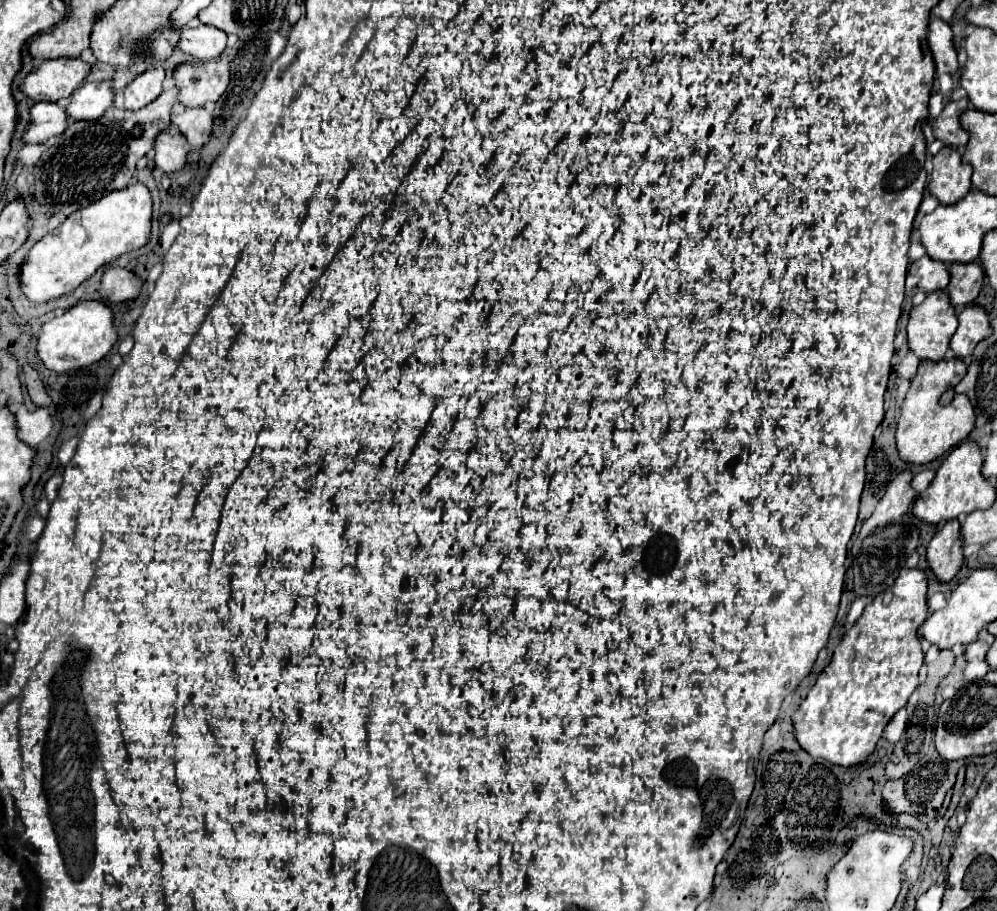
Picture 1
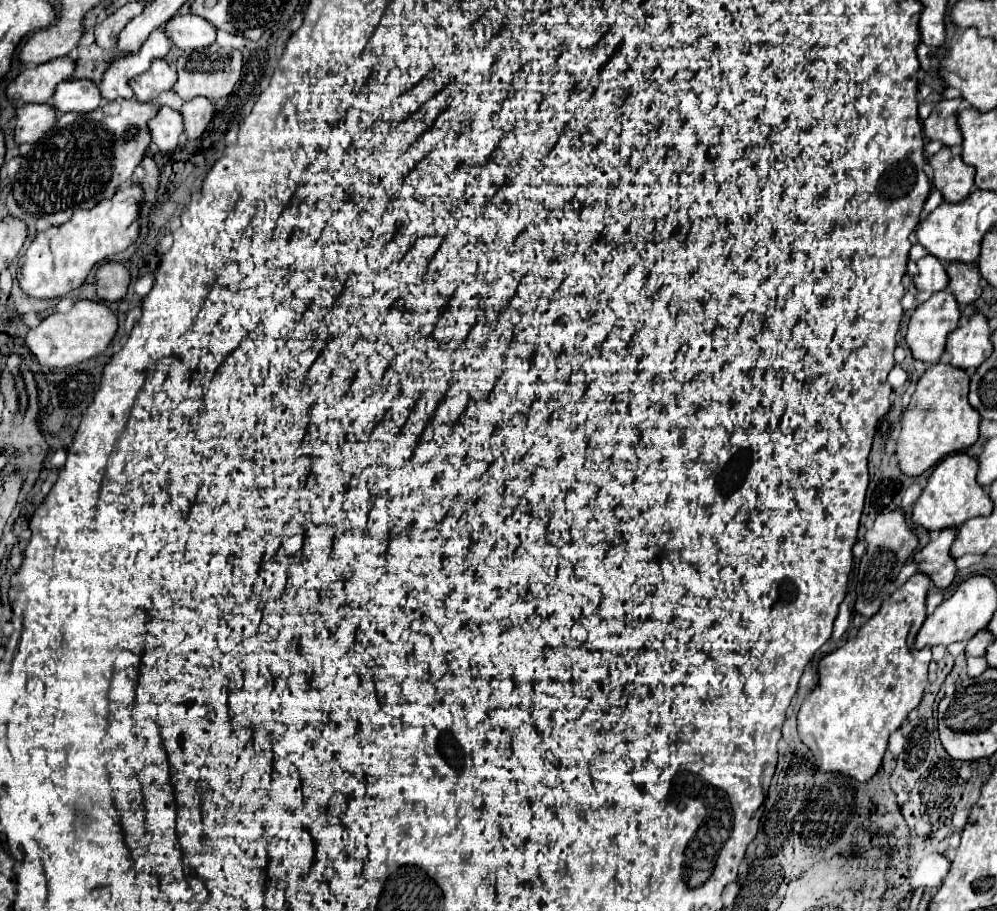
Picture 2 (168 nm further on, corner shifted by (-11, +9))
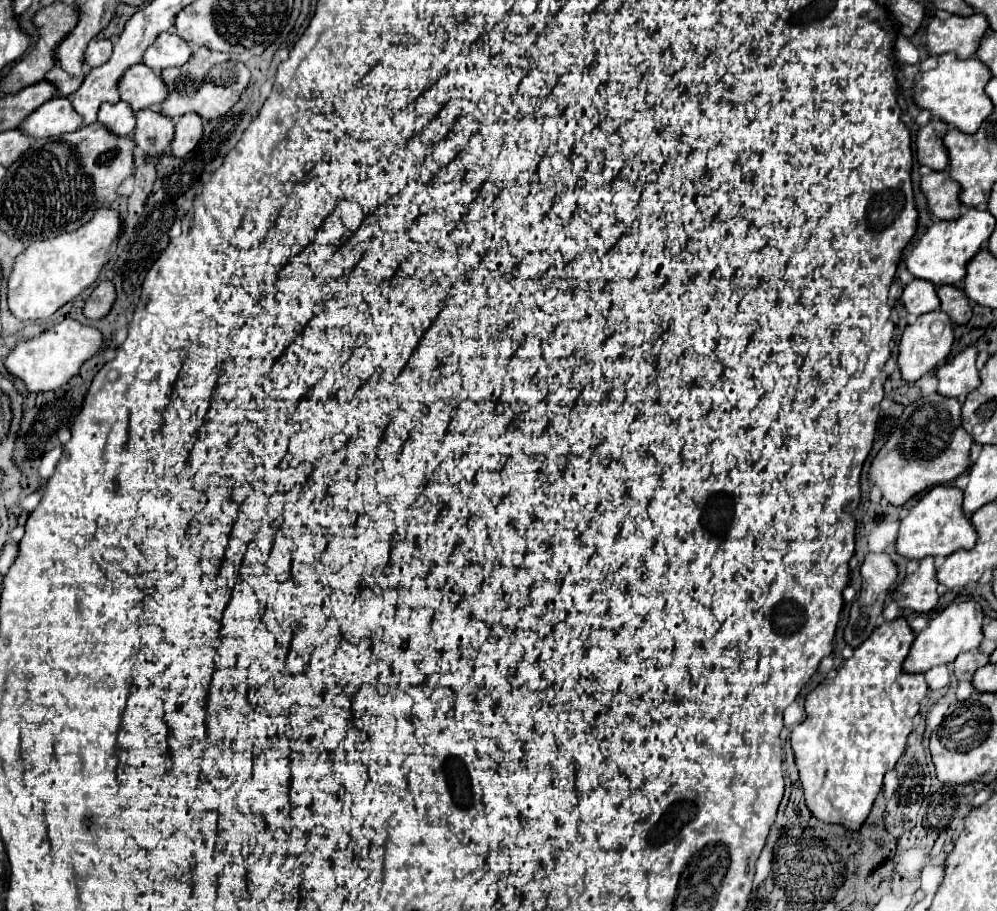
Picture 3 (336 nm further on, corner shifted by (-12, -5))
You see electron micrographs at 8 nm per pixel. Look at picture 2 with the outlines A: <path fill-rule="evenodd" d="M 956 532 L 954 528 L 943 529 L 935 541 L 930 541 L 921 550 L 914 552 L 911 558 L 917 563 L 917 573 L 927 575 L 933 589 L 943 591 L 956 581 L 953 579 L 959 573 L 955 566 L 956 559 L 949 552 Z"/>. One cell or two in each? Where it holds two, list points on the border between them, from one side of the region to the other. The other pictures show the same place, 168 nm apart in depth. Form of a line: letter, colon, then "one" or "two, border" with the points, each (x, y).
A: one

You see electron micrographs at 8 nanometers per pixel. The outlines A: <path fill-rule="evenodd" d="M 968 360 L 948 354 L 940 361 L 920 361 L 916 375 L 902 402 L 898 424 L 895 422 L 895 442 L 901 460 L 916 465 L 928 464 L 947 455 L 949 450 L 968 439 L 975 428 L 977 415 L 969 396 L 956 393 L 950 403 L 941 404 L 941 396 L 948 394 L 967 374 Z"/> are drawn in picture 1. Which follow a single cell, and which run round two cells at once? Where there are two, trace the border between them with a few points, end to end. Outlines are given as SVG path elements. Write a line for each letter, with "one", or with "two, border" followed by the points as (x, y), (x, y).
A: one

